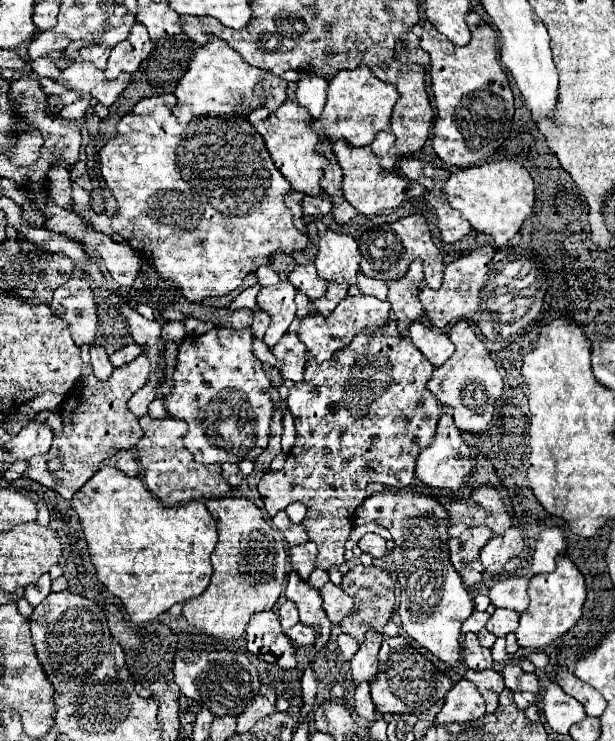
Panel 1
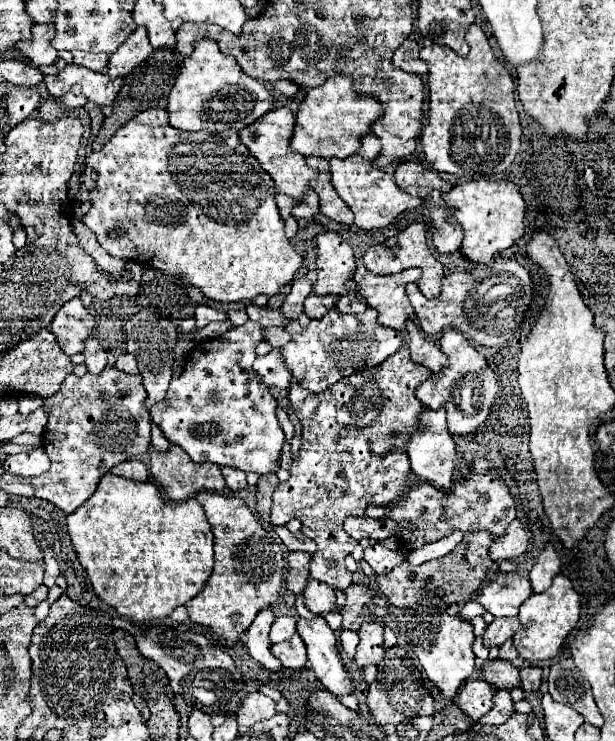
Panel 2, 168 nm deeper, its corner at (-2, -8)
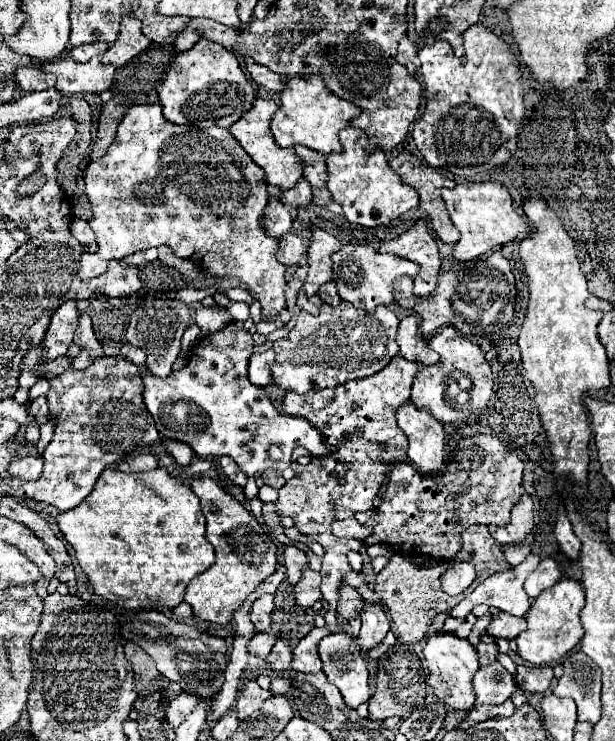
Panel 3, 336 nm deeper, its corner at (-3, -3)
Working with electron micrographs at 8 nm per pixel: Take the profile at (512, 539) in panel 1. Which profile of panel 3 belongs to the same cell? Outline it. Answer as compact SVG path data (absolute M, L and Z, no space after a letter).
M521 495L511 511L511 521L505 527L491 527L491 535L501 545L517 545L533 529L533 499L531 495Z

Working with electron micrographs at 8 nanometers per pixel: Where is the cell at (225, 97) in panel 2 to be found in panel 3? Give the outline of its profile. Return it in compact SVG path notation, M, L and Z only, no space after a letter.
M201 37L193 49L175 57L165 79L157 87L157 95L163 105L165 119L175 125L193 123L201 127L205 121L213 121L225 129L241 119L241 115L251 109L255 99L255 91L247 81L237 57L205 37Z

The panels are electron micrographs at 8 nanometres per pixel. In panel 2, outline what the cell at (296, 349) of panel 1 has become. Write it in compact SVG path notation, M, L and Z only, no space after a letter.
M274 348L266 356L258 356L254 360L254 370L262 376L262 382L266 386L276 386L276 388L290 388L292 376L290 370L286 368L286 362L282 360L282 352Z

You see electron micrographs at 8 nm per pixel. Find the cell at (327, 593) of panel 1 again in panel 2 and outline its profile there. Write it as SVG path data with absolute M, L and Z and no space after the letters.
M310 578L302 596L306 598L306 606L314 614L324 614L324 612L336 610L336 596L334 596L334 590L328 584L320 584L318 580Z

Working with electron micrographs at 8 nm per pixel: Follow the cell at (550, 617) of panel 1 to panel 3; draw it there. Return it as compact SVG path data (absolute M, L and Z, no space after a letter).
M561 579L547 591L543 591L529 613L527 619L527 631L523 631L517 637L517 651L529 665L549 665L551 661L557 661L565 657L569 651L573 651L581 639L583 639L583 627L579 621L579 613L585 607L585 591L581 583L573 579Z

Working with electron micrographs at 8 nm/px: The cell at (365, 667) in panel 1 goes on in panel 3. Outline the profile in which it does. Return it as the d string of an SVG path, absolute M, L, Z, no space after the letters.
M367 603L361 609L359 619L363 623L361 625L361 633L357 637L359 647L365 649L365 651L377 647L383 641L383 637L387 635L387 631L389 631L389 619L385 615L383 605L379 605L379 603Z

